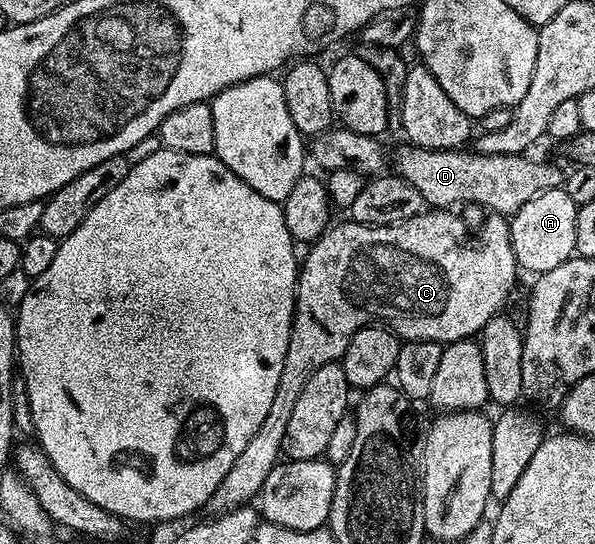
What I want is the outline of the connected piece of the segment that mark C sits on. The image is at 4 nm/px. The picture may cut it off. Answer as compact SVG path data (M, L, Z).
M426 209L421 215L403 223L393 223L390 227L369 227L366 223L353 221L335 222L319 239L314 240L307 250L311 251L304 255L300 263L298 290L294 296L294 322L290 325L288 353L284 357L284 369L280 369L276 397L272 397L264 425L256 429L256 437L248 441L244 453L240 453L232 469L228 469L228 477L220 481L216 493L212 493L206 502L205 510L211 511L211 516L227 515L229 511L257 500L264 485L264 477L268 477L268 473L272 473L272 469L280 462L282 442L288 433L292 408L304 385L308 385L308 377L312 377L312 373L324 365L339 362L348 349L348 341L352 341L360 328L377 321L388 325L395 335L406 341L427 339L433 343L455 343L477 336L482 326L505 308L502 306L506 298L512 295L515 286L506 283L506 279L498 275L498 263L490 263L490 251L498 255L498 247L502 247L498 232L499 216L494 213L485 216L486 241L480 247L473 247L470 243L458 243L457 233L450 231L450 214L446 209Z

